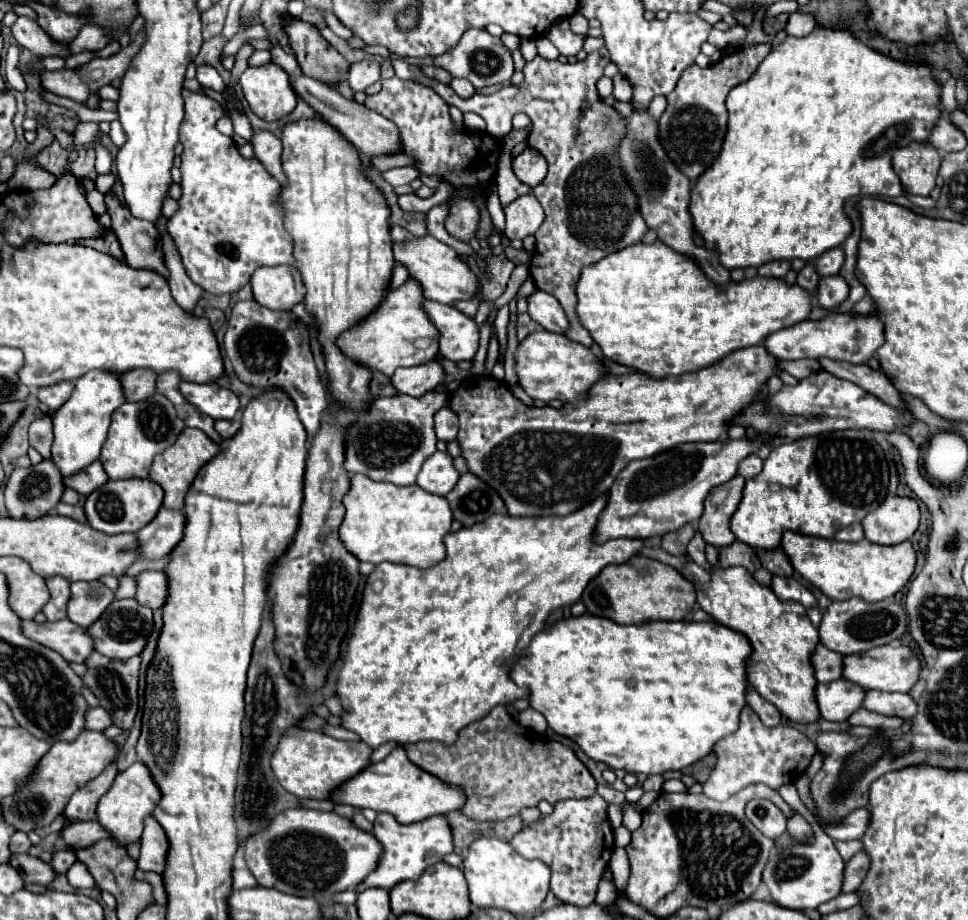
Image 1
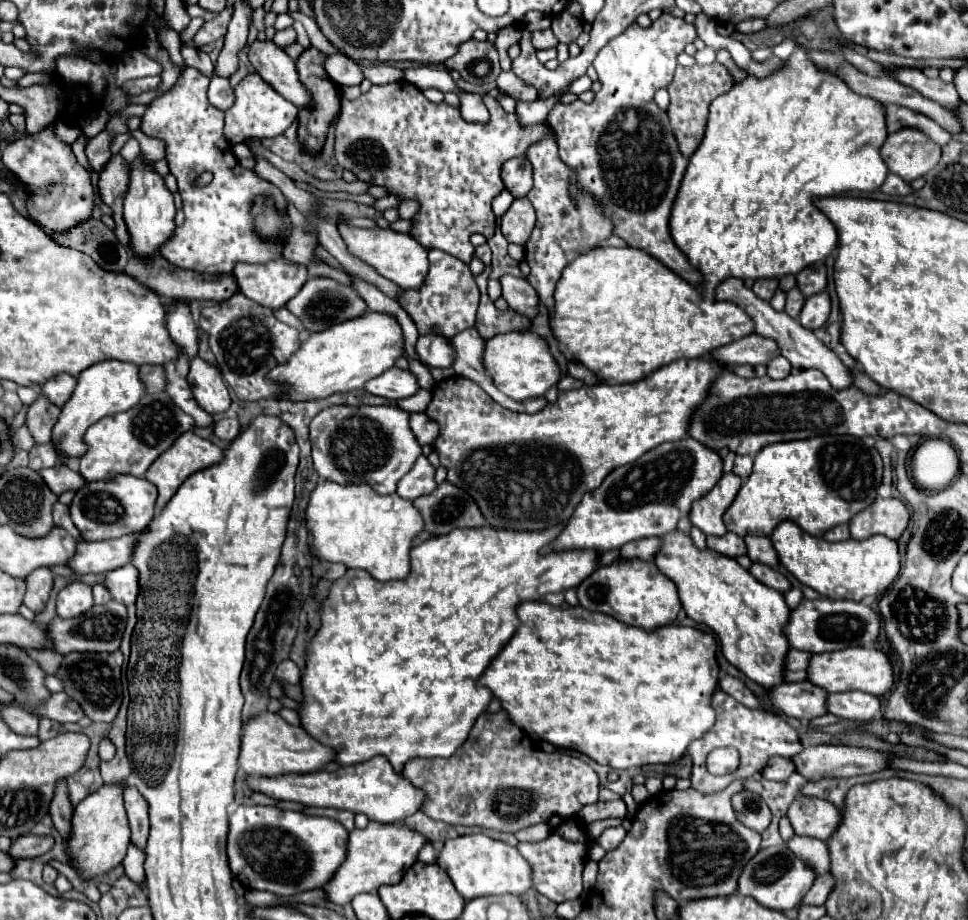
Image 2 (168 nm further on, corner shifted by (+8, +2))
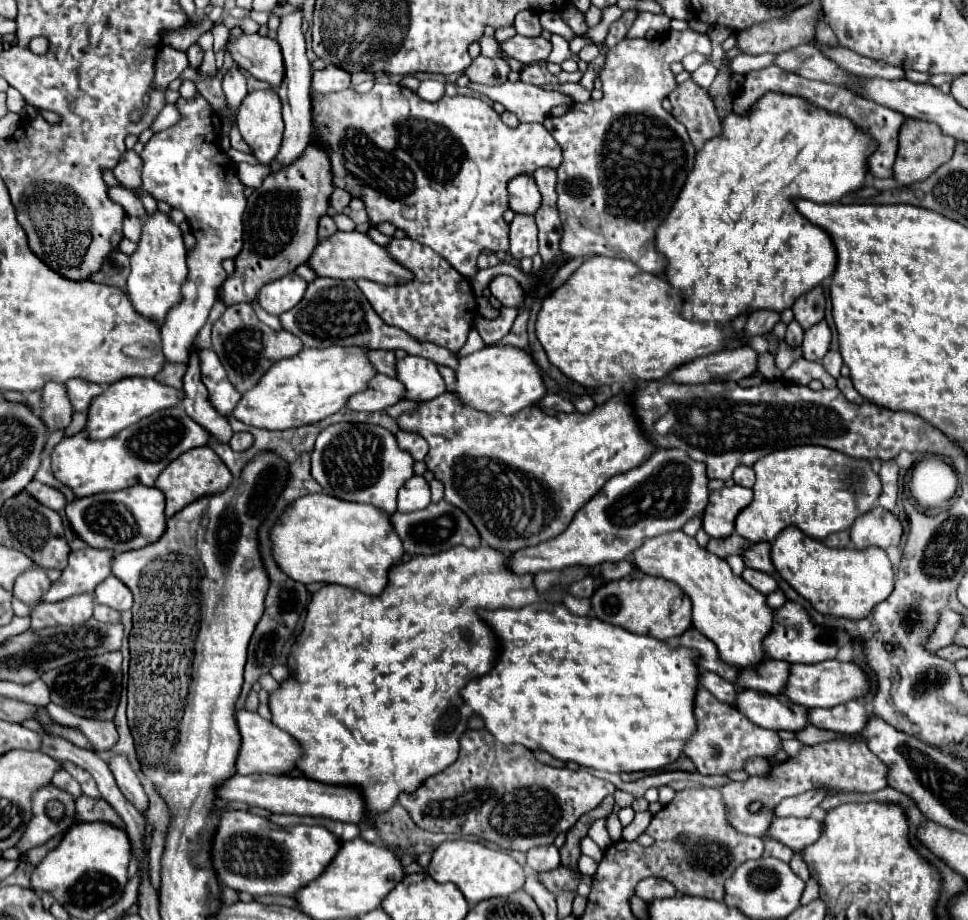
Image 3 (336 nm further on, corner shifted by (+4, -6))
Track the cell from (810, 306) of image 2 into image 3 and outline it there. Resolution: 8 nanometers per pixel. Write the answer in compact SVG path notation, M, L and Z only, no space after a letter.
M820 321L818 325L810 327L804 333L804 341L802 341L802 357L806 361L822 361L822 357L826 355L828 347L830 347L830 329L826 325L826 321Z

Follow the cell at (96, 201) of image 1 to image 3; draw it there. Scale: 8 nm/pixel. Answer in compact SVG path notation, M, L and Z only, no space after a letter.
M126 215L123 221L124 236L133 242L138 242L142 232L142 220L138 217Z

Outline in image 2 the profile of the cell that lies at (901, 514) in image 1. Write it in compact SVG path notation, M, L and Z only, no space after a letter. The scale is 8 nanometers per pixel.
M878 497L870 507L860 511L850 519L852 539L868 539L876 533L882 533L890 539L898 539L908 527L908 507L894 497Z

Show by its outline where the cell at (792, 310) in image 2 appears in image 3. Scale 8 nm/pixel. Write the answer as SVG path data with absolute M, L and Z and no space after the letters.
M792 321L792 323L788 325L788 331L786 331L786 345L790 345L792 349L800 347L800 343L802 343L802 335L804 335L802 327L800 327L796 321Z

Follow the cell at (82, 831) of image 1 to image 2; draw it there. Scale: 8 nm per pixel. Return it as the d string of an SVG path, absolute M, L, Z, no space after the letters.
M26 835L26 837L20 837L18 841L14 841L8 853L14 859L38 857L38 855L48 853L52 847L54 847L54 837L52 835Z

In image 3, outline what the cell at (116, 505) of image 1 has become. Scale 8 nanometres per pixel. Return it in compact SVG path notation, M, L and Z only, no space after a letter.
M134 485L114 493L98 493L82 499L74 499L66 505L66 517L74 533L96 549L110 551L132 551L156 543L166 531L164 517L164 495L156 487Z

